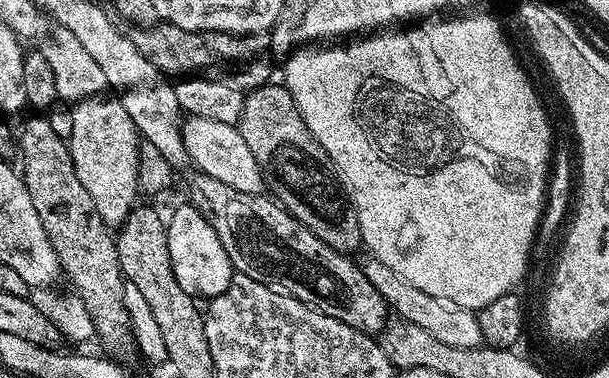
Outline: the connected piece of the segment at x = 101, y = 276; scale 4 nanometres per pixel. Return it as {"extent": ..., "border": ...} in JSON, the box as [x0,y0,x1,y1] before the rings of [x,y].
{"extent":[17,117,135,354],"border":[[[47,117],[29,120],[23,132],[18,132],[17,138],[20,143],[21,164],[23,163],[21,174],[29,189],[29,197],[33,197],[33,209],[37,209],[41,225],[45,225],[45,233],[59,257],[64,274],[68,274],[75,285],[74,294],[91,314],[98,342],[103,342],[111,351],[129,354],[135,347],[135,338],[131,332],[129,309],[125,307],[125,280],[115,248],[116,236],[97,211],[97,205],[85,189],[85,185],[81,185],[81,177],[77,177],[77,165],[73,165],[68,140],[62,139],[53,131]]]}

